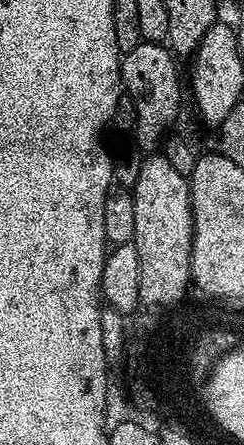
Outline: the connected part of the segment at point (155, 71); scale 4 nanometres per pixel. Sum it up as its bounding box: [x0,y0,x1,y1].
[121,41,179,151]

